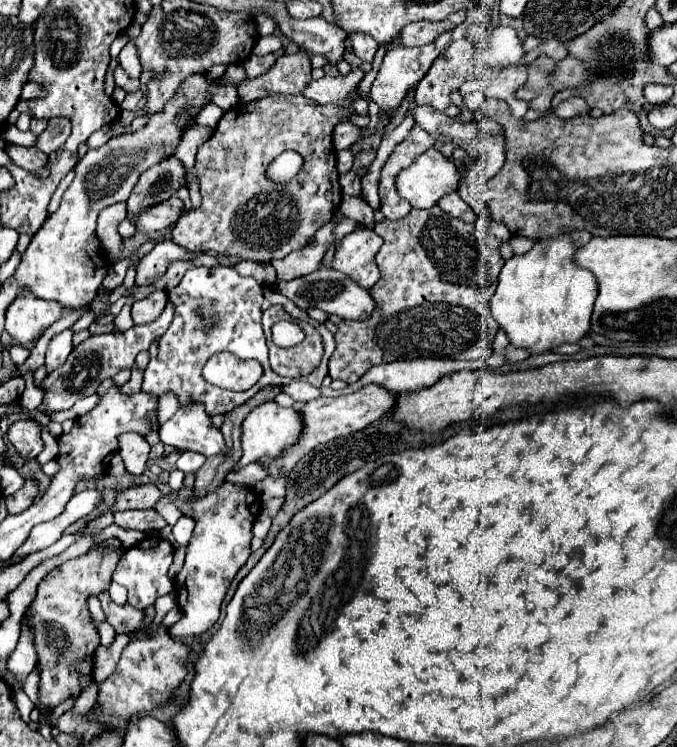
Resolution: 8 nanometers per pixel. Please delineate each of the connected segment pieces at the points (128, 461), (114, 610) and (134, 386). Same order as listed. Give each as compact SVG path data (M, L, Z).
M124 433L120 437L122 447L122 461L126 465L126 473L132 477L140 477L146 469L150 445L148 441L138 433Z
M108 593L100 595L100 603L108 617L108 623L114 627L117 634L131 634L138 629L146 629L146 623L144 623L146 613L144 611L138 611L128 603L116 605Z
M136 364L131 368L130 380L120 387L120 391L126 395L132 395L141 390L144 370L138 368Z

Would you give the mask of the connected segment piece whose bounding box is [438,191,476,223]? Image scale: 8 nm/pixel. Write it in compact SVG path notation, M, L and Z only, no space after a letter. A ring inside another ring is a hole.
M454 191L452 195L446 195L444 199L440 199L438 205L440 205L440 209L442 209L444 213L448 213L448 215L452 215L452 217L464 221L464 223L476 223L476 213L474 213L474 209L472 209L468 203L464 203L456 191Z

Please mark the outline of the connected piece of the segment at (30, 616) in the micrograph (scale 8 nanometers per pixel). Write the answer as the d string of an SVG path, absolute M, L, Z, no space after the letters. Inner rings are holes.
M92 549L82 557L70 559L60 569L48 573L40 585L34 603L30 605L24 621L34 629L34 643L38 651L38 701L40 701L40 721L48 723L48 715L68 697L78 697L80 689L92 681L92 655L100 645L100 635L92 623L88 611L88 597L100 595L110 587L110 575L118 565L122 549L106 551Z

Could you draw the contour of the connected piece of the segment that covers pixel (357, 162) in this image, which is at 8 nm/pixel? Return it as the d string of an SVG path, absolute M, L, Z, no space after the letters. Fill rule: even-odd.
M372 149L368 151L362 151L356 155L356 159L354 159L354 171L360 167L360 169L368 169L368 165L375 160L377 155L377 151Z

